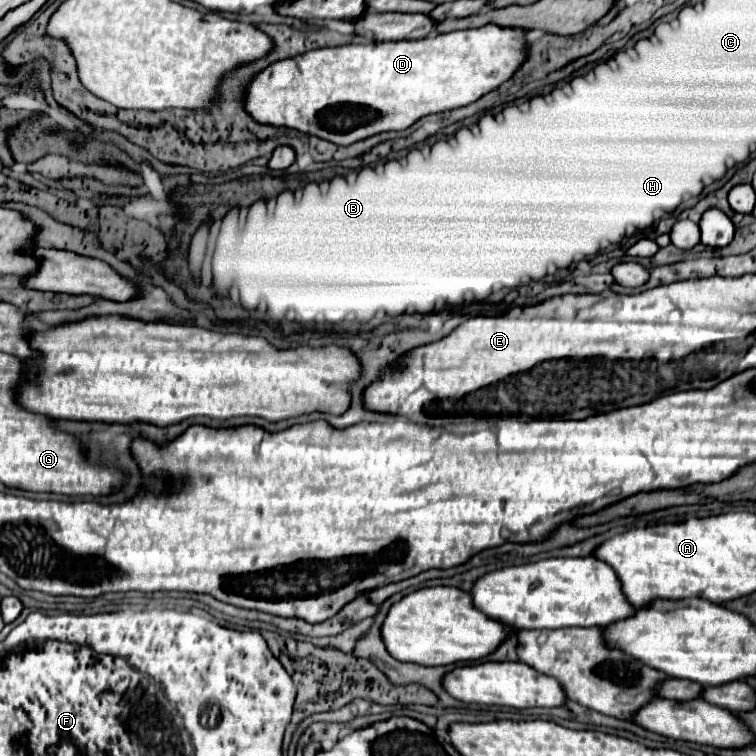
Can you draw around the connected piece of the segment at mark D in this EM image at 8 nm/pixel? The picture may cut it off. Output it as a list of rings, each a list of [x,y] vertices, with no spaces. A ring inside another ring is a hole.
[[[498,25],[399,41],[378,42],[367,33],[364,39],[372,41],[368,45],[348,43],[340,47],[324,47],[270,63],[248,83],[244,109],[260,125],[298,129],[336,145],[352,145],[384,131],[404,131],[426,115],[464,107],[496,89],[508,81],[520,67],[520,61],[524,61],[524,35],[526,33],[516,29],[500,29]]]

